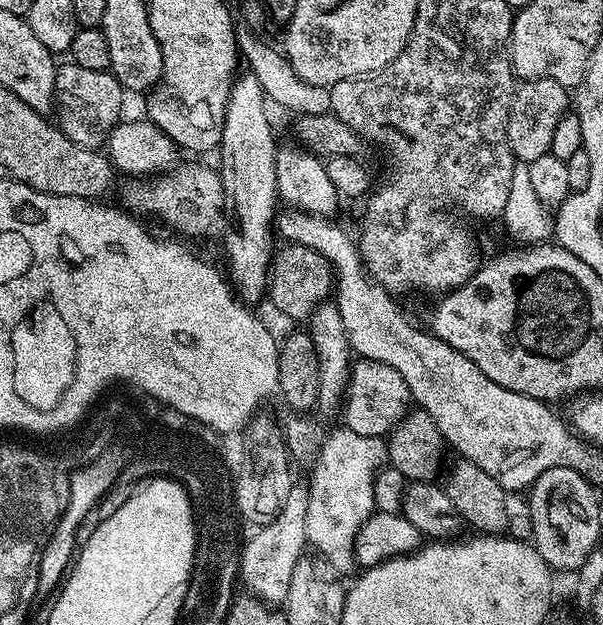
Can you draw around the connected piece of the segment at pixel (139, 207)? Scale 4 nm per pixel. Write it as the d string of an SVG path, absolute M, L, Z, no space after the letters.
M183 165L174 168L168 175L126 180L125 201L134 214L150 213L181 233L201 237L216 223L217 212L226 208L225 188L221 174L214 166L212 169L209 165Z

